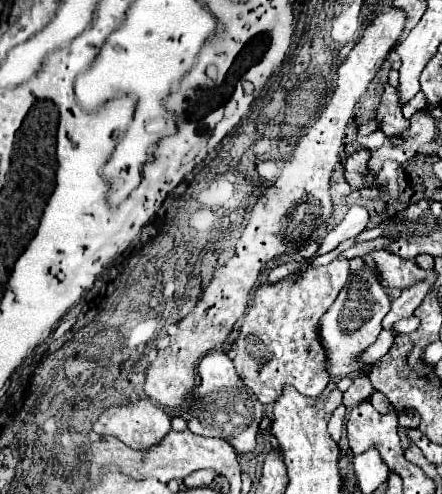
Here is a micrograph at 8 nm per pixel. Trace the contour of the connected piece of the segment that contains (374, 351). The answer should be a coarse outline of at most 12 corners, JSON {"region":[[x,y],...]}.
{"region":[[386,329],[360,355],[360,359],[374,363],[392,347],[392,331]]}

